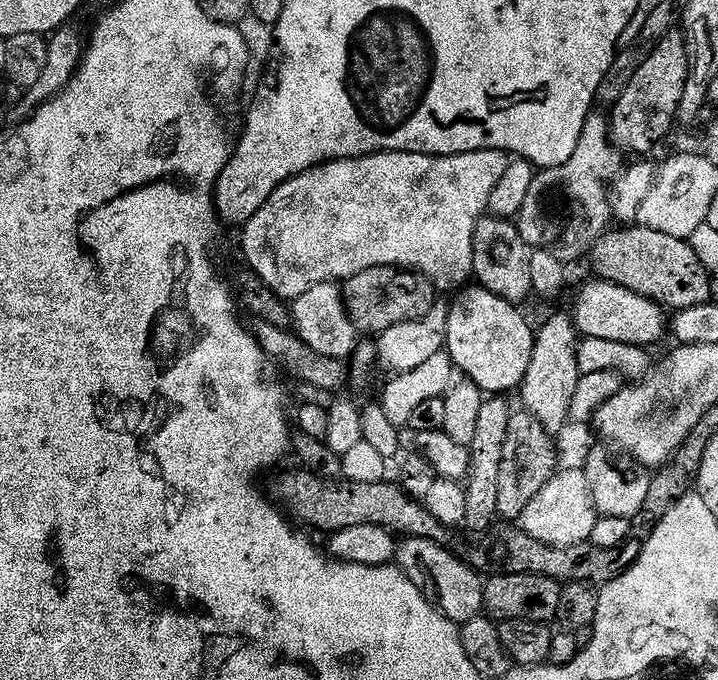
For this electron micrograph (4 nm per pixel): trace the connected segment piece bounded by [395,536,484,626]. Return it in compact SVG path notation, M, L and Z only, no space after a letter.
M410 536L397 543L395 563L427 600L435 601L446 618L461 626L484 612L484 580L467 559L459 560L450 549L426 538Z

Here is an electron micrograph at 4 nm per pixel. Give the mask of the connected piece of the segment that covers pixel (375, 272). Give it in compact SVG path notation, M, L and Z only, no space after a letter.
M371 268L343 281L342 291L348 317L357 333L379 334L402 322L421 320L438 302L437 289L419 272L402 268Z

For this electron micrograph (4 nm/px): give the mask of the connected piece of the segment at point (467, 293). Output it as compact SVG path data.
M468 286L463 290L457 291L455 295L451 297L450 303L448 304L448 321L446 322L446 351L448 357L451 358L453 365L457 369L460 368L465 372L467 379L471 383L477 384L480 387L481 392L485 394L508 394L508 391L519 389L520 385L524 383L526 378L526 370L530 370L530 358L534 358L534 346L536 345L536 332L534 328L528 325L526 317L520 313L521 309L515 304L506 302L502 298L498 298L494 294L490 294L490 290L481 288L479 286Z

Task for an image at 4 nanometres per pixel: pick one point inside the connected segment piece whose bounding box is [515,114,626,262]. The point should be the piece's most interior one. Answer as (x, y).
(583, 179)

